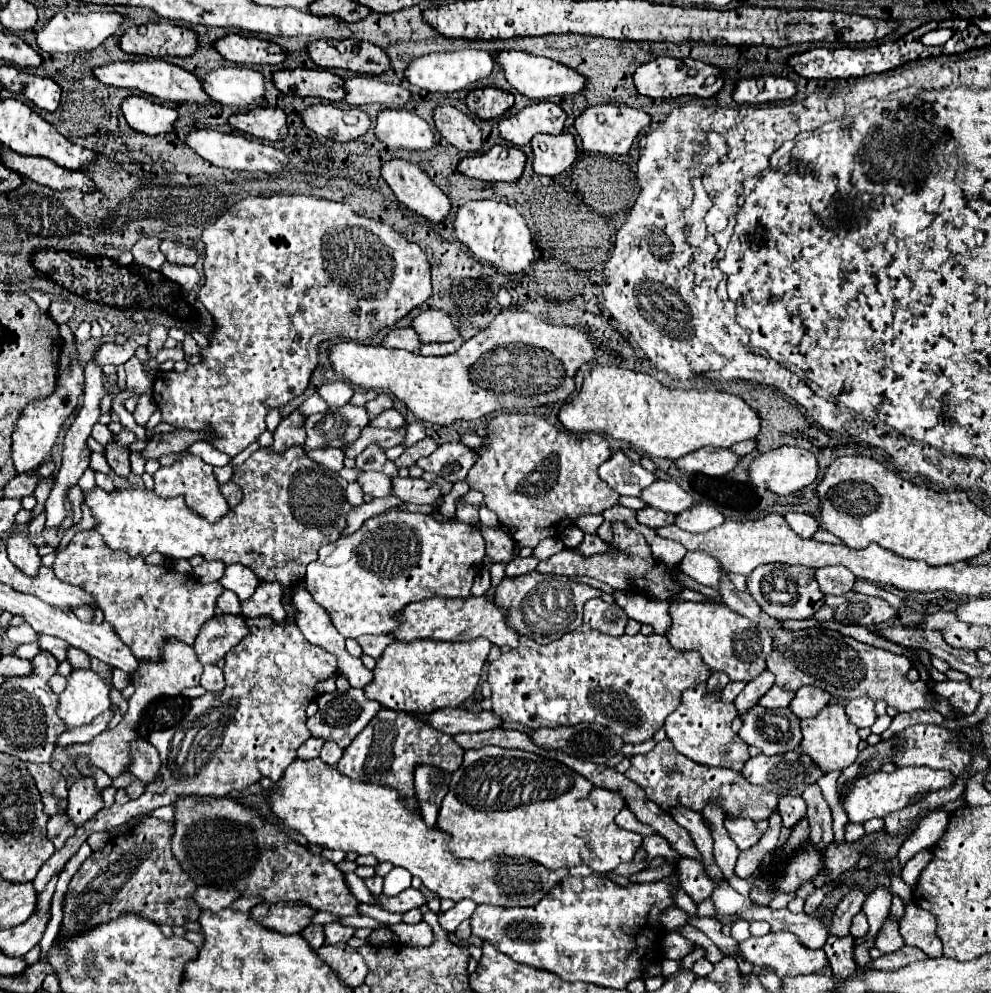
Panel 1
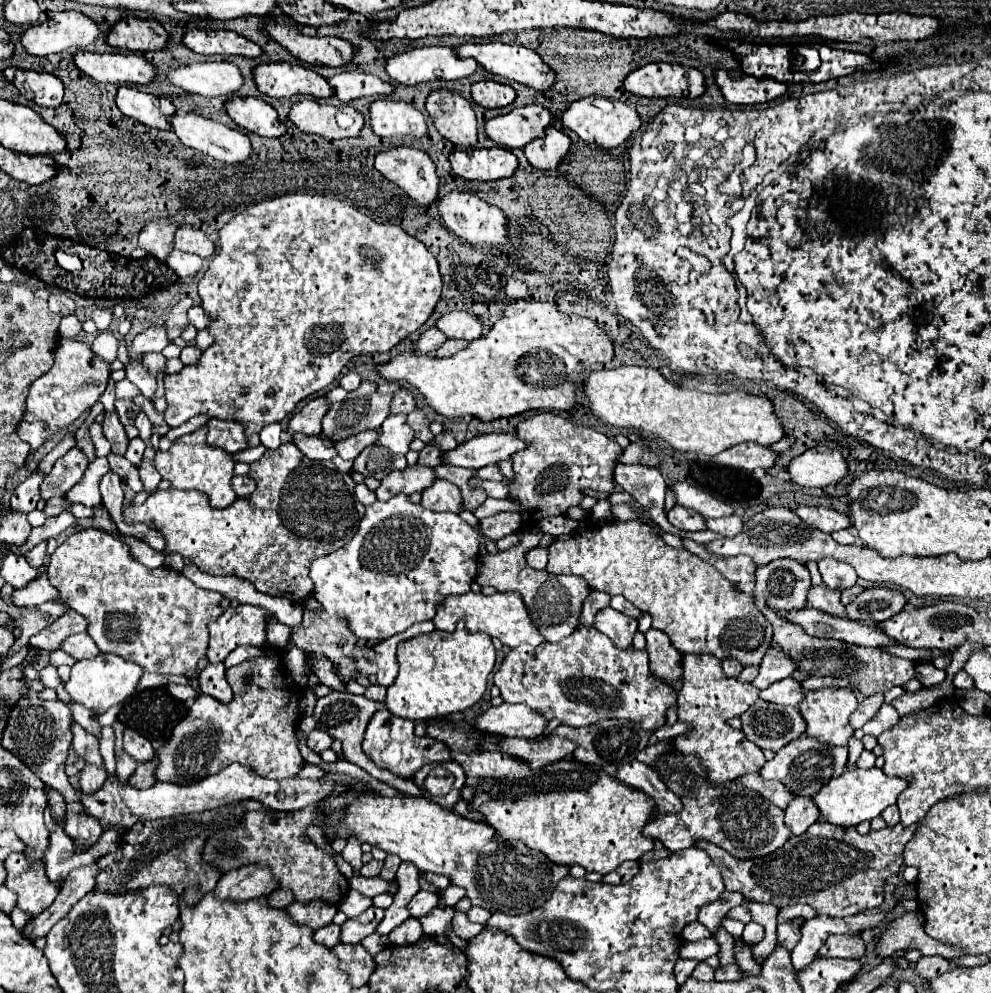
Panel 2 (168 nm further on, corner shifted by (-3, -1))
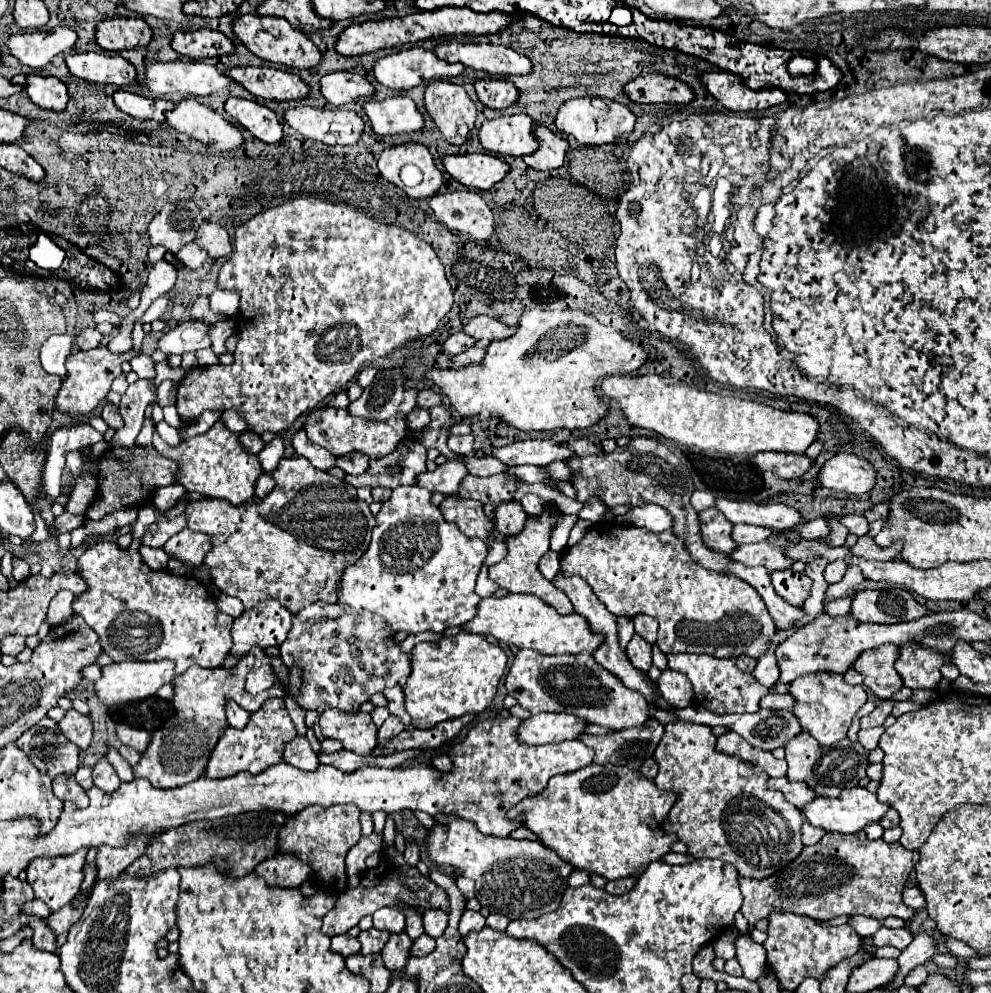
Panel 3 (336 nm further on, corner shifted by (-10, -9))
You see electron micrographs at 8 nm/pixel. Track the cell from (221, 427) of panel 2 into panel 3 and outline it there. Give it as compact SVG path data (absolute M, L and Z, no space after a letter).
M244 431L244 433L238 433L238 441L240 441L240 445L242 445L248 453L252 453L252 455L258 455L258 453L264 449L262 439L260 439L254 431Z

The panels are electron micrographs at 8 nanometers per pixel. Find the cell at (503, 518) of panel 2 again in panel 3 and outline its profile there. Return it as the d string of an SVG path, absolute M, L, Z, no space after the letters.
M510 501L510 503L500 503L496 507L494 519L496 519L496 531L502 537L512 537L512 535L522 533L524 525L528 521L528 515L524 513L520 503Z

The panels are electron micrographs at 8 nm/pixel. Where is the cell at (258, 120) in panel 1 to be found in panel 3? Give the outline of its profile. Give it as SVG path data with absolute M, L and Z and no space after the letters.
M230 97L224 105L226 113L234 117L244 129L264 143L278 143L282 139L282 125L274 111L256 101Z

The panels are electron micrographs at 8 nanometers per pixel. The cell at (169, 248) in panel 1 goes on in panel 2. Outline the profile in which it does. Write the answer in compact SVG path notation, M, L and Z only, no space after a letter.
M179 227L175 233L175 249L179 251L187 251L187 253L195 253L203 259L211 257L215 253L215 245L213 241L195 227Z

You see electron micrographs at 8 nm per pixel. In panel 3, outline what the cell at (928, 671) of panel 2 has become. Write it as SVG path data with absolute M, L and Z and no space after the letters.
M902 647L900 659L896 661L896 671L910 689L936 689L942 681L940 667L944 655L934 655L926 647Z

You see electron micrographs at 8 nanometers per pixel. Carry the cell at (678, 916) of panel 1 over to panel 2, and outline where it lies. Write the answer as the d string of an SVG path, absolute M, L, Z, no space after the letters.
M699 921L695 923L689 923L685 929L683 929L683 939L685 941L699 941L699 939L705 939L705 937L711 937L709 929L705 925L701 925Z

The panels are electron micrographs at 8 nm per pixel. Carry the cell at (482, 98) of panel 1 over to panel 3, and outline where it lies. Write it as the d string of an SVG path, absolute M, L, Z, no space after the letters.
M478 81L476 83L476 93L482 105L486 105L488 109L506 109L510 105L514 105L520 97L518 89L510 83L510 81Z

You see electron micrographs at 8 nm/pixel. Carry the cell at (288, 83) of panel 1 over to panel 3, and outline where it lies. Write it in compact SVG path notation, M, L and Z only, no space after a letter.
M232 67L228 75L246 87L254 97L272 101L306 99L310 95L310 85L306 85L298 75L272 69L272 67Z

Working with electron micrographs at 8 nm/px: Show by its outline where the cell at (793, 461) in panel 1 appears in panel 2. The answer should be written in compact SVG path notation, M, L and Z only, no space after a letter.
M817 445L795 457L787 471L791 473L791 481L801 487L827 487L843 481L849 473L849 465L837 449Z

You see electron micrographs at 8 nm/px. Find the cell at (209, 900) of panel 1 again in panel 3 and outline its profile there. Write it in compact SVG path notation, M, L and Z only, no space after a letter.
M280 853L264 859L258 867L254 867L252 873L262 877L266 885L282 889L300 889L300 885L310 879L310 869L302 861L298 861L298 857Z

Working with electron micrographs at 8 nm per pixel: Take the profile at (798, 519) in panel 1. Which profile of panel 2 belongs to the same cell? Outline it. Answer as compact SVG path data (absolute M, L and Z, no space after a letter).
M799 507L795 511L809 527L821 529L821 531L837 531L837 529L849 529L851 527L851 519L847 513L839 513L835 509L827 509L827 507Z

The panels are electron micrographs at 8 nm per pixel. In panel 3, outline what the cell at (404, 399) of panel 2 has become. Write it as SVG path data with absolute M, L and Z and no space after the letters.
M422 389L422 391L418 393L418 403L416 403L416 407L430 409L430 407L434 407L434 405L440 405L438 393L434 393L432 389Z

